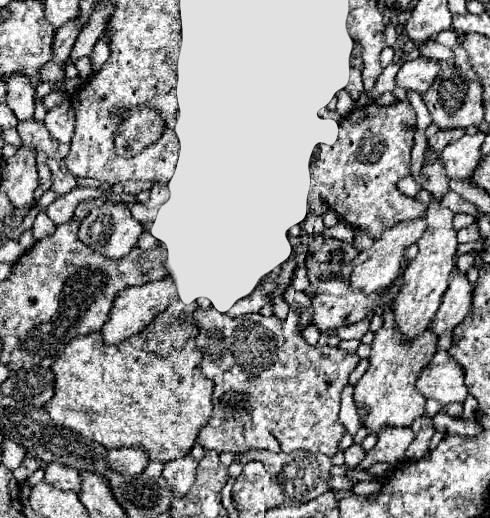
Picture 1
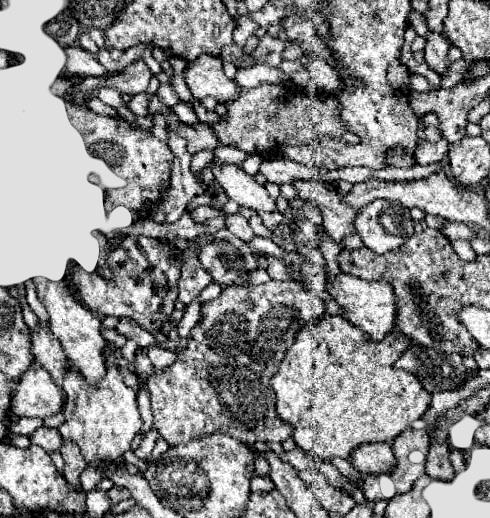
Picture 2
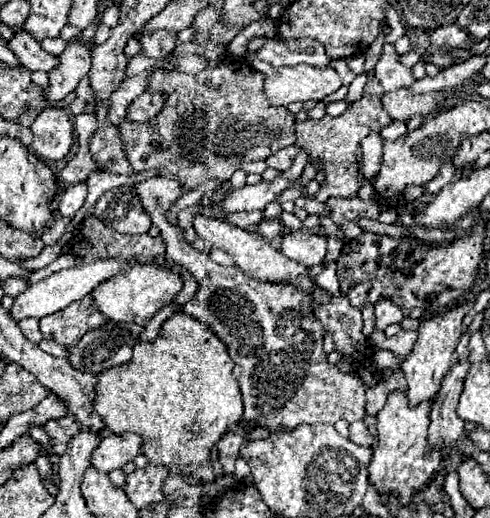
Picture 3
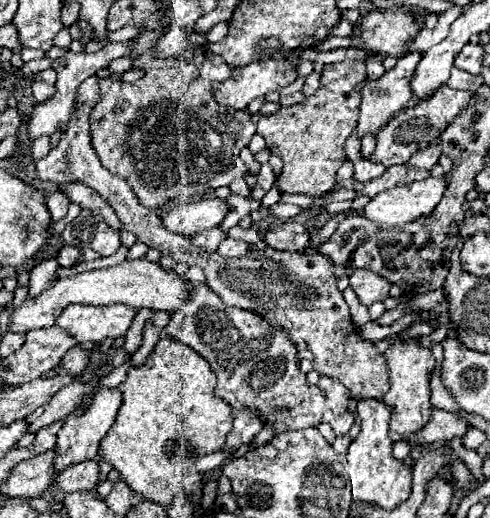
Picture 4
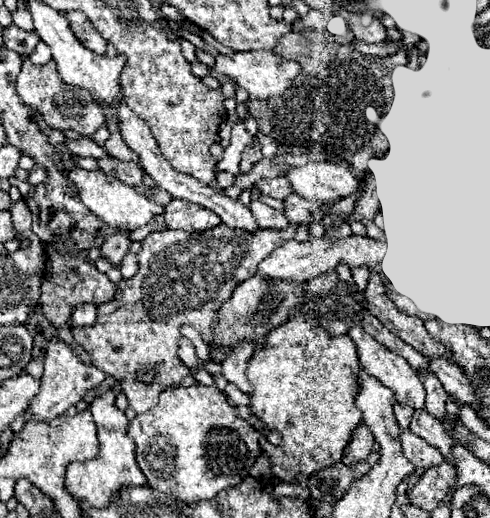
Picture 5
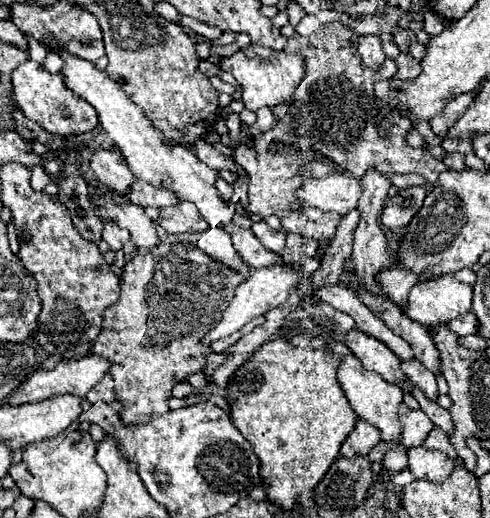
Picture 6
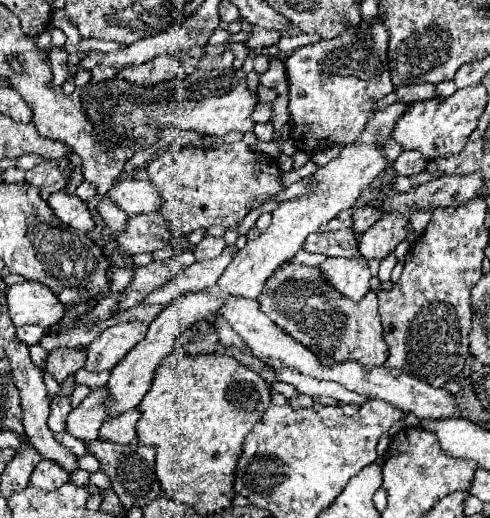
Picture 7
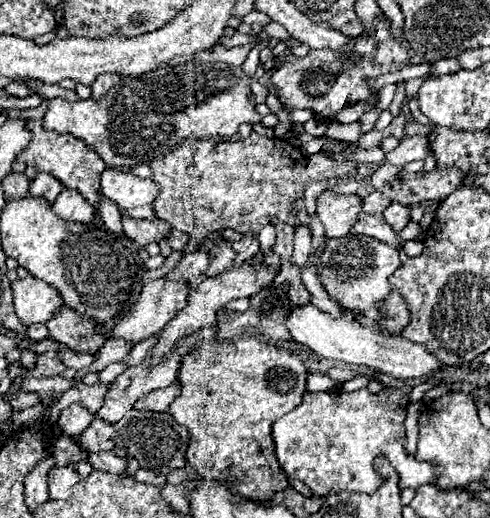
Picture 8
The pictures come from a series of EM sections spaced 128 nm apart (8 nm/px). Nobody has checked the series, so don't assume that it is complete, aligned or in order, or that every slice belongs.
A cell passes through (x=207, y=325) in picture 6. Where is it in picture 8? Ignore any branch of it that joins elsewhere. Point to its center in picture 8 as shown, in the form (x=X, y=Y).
(x=396, y=315)

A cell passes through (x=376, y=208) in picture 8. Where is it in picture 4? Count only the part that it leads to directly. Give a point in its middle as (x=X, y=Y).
(x=426, y=160)

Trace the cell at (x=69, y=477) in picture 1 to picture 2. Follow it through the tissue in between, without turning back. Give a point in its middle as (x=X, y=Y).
(x=437, y=466)

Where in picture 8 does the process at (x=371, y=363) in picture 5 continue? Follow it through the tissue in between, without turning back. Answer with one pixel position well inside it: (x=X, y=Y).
(x=161, y=299)

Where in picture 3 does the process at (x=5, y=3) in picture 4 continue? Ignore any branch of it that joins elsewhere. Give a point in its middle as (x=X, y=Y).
(x=15, y=13)

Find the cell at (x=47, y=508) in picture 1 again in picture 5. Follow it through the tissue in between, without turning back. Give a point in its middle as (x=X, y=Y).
(x=362, y=514)

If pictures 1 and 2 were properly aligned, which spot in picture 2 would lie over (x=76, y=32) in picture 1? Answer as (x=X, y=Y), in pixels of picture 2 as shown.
(x=412, y=23)

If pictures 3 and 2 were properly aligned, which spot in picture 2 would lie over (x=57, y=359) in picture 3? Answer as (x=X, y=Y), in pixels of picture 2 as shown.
(x=454, y=373)

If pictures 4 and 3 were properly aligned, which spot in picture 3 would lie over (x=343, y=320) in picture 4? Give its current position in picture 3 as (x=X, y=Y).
(x=370, y=329)

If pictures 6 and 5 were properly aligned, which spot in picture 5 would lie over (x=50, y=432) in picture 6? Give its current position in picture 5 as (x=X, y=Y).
(x=35, y=422)

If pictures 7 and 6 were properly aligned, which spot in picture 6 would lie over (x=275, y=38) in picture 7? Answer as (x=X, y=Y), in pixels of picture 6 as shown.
(x=220, y=13)

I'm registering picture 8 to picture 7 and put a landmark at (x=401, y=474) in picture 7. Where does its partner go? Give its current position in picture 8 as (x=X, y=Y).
(x=430, y=452)

